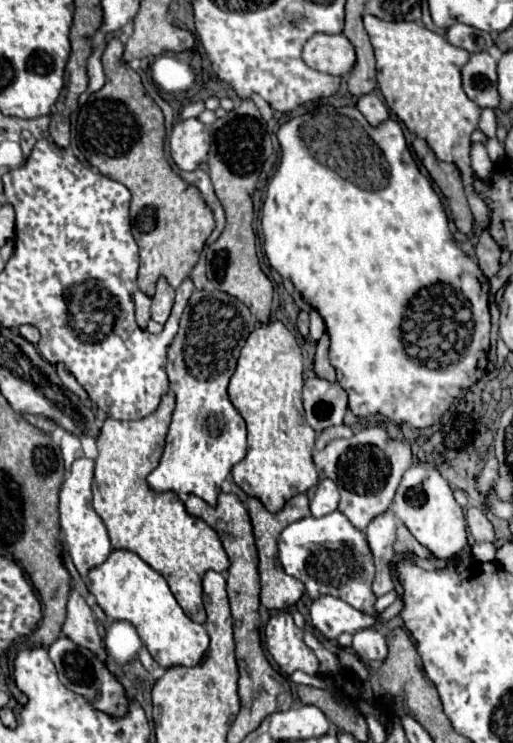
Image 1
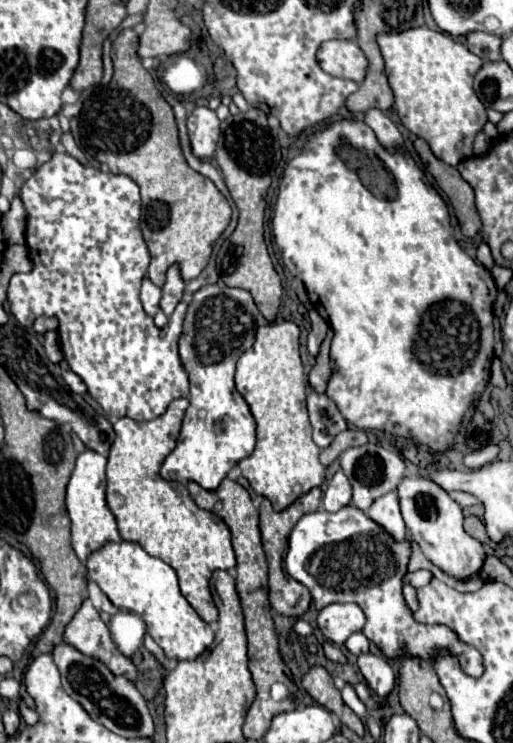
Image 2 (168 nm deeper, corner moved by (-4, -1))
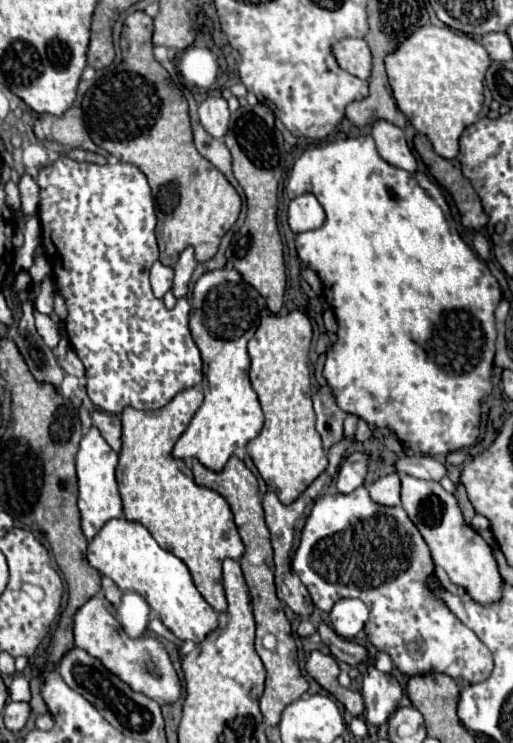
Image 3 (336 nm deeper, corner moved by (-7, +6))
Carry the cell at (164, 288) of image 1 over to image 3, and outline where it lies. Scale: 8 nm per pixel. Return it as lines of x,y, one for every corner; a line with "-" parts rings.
187,247
177,265
175,265
175,279
173,279
173,293
175,297
185,297
187,295
187,285
189,285
189,279
193,275
193,269
197,265
197,259
195,259
195,253
193,253
193,247

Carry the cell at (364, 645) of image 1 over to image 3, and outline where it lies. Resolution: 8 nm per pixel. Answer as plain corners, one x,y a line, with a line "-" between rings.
369,667
363,675
363,699
365,699
365,719
369,725
381,727
387,723
391,713
401,701
401,685
395,677
383,675
375,667

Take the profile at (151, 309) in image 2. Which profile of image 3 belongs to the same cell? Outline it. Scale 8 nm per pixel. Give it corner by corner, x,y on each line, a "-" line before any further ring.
155,261
153,267
151,267
151,287
153,287
153,293
161,299
171,289
171,283
173,283
173,269
163,265
161,261

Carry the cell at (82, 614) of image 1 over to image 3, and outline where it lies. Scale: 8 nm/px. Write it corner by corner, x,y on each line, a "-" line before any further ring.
91,597
77,613
75,613
75,647
85,649
91,657
97,657
107,671
117,675
123,683
127,683
133,691
139,691
159,705
175,703
181,697
181,681
173,663
157,637
141,635
131,639
125,631
119,631
117,619
105,609
101,597

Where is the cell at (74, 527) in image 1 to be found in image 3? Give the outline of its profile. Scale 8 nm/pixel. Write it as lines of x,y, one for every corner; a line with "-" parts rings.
91,427
89,433
81,439
77,453
77,477
79,477
79,511
81,511
81,529
87,539
93,539
95,533
113,517
123,515
121,495
115,479
117,453
107,445
97,427

